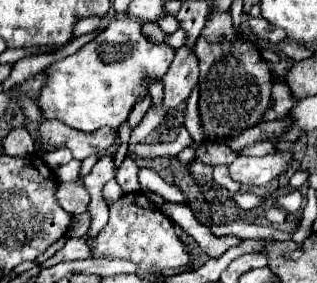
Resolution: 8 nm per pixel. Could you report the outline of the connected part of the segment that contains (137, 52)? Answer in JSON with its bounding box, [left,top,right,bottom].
[38,21,176,133]

